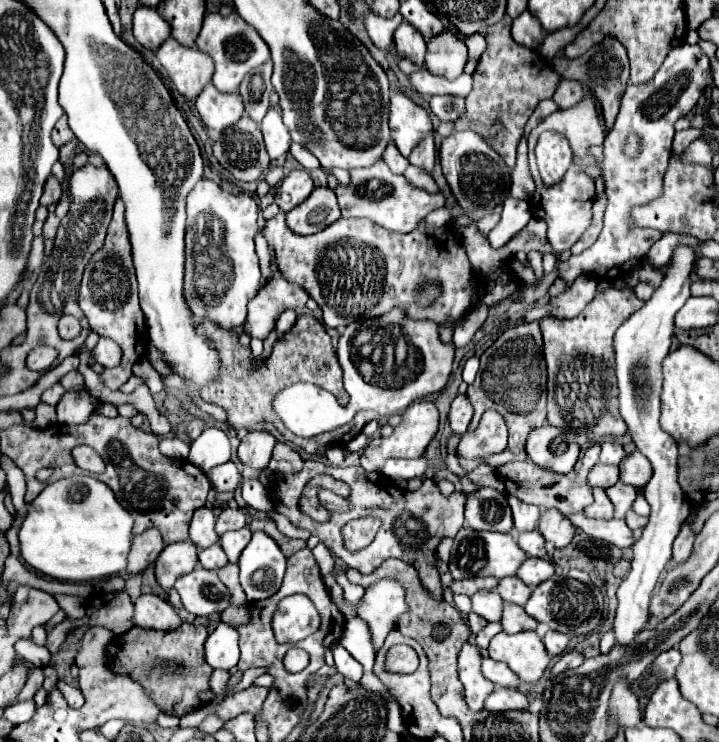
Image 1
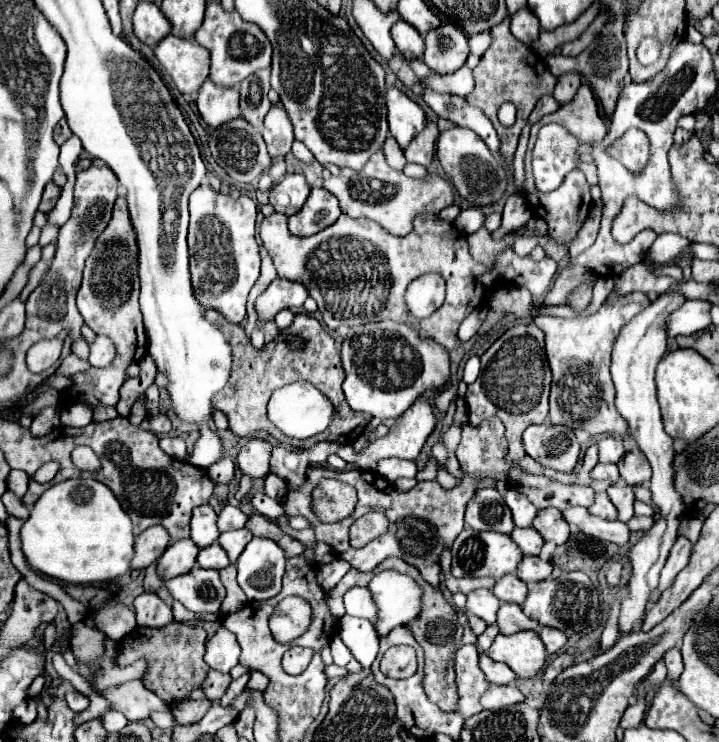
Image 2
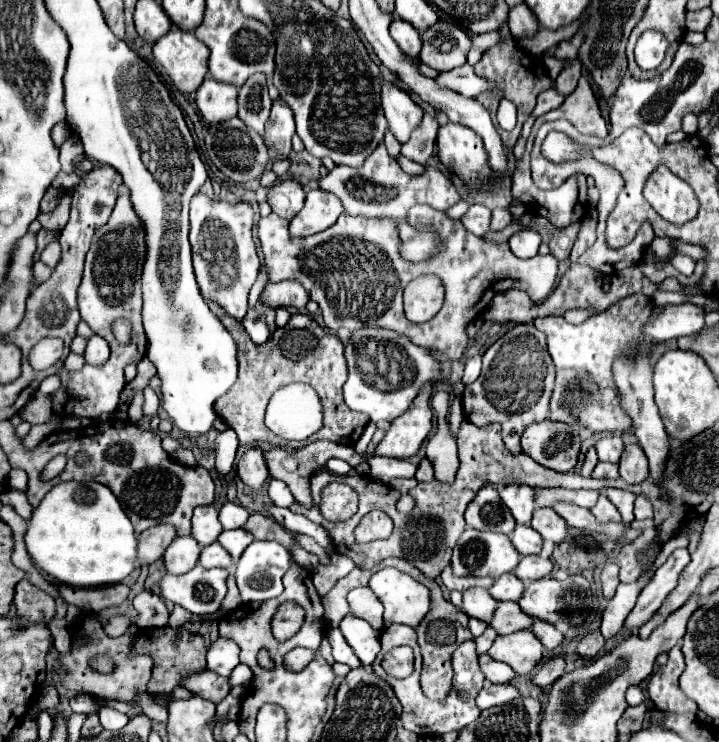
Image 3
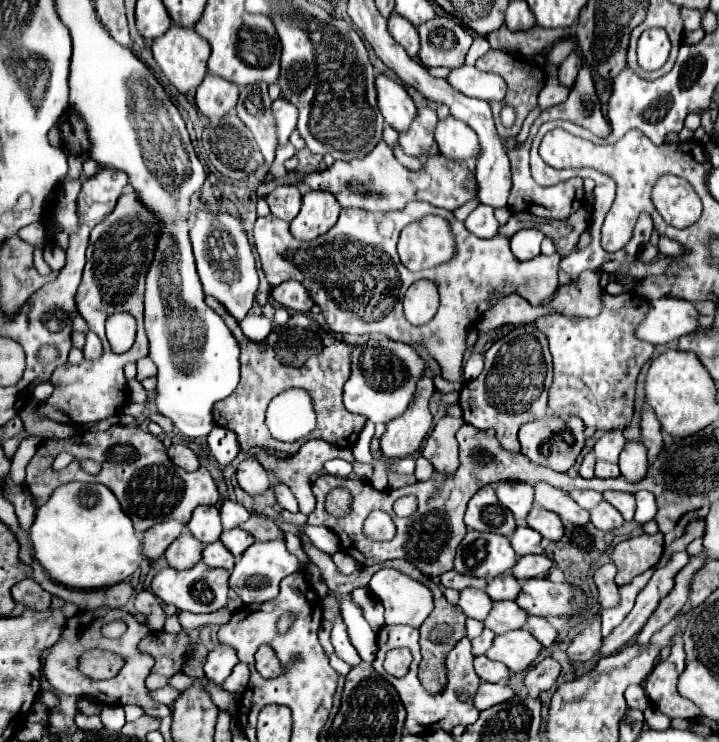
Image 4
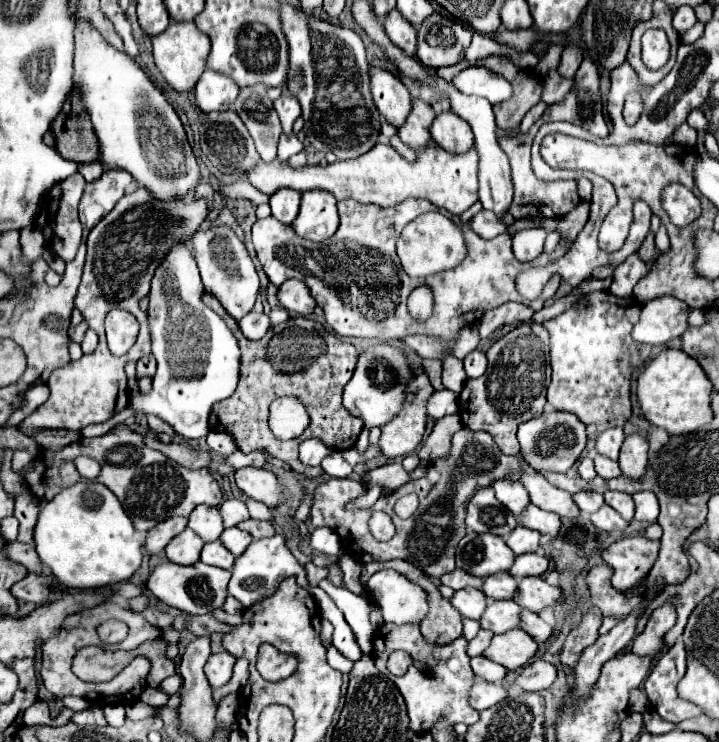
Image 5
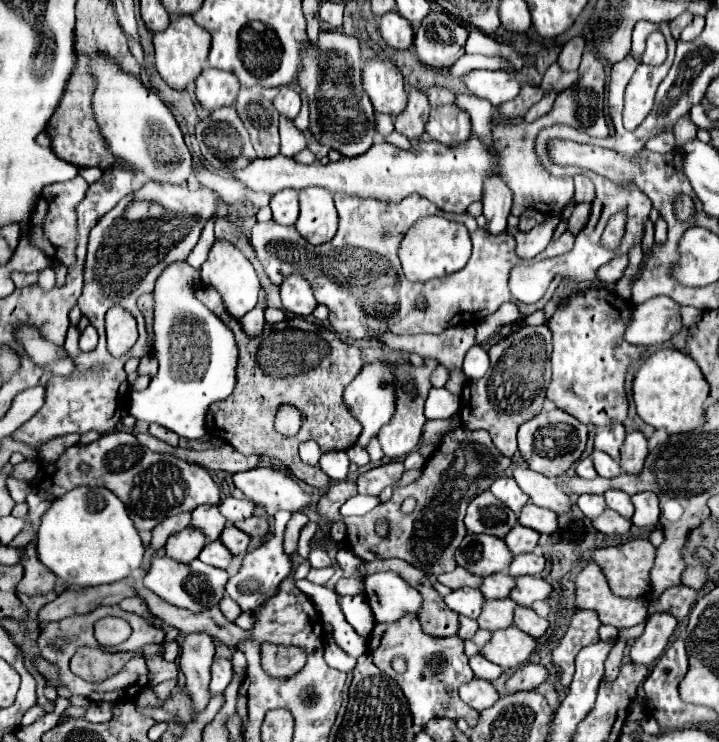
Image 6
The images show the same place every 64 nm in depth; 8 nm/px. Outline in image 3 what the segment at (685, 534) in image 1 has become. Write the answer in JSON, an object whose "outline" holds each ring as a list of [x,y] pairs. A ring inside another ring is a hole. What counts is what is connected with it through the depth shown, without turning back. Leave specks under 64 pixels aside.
{"outline":[[[686,548],[674,550],[672,556],[666,560],[664,566],[660,566],[648,586],[638,596],[638,602],[634,610],[628,614],[624,622],[624,634],[632,634],[642,624],[648,622],[648,616],[654,616],[654,612],[660,608],[664,598],[674,590],[678,584],[678,576],[684,570],[684,566],[690,562],[690,554]]]}

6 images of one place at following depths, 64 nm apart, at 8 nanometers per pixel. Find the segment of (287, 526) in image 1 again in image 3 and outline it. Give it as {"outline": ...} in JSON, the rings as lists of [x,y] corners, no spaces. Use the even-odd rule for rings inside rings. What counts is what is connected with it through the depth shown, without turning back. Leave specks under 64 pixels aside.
{"outline":[[[296,534],[294,538],[296,538],[296,540],[302,544],[302,548],[304,548],[304,550],[308,550],[308,552],[316,554],[322,566],[326,566],[326,564],[328,564],[328,556],[324,556],[324,548],[322,548],[322,546],[318,546],[314,538],[310,538],[310,536],[304,536],[304,534]]]}

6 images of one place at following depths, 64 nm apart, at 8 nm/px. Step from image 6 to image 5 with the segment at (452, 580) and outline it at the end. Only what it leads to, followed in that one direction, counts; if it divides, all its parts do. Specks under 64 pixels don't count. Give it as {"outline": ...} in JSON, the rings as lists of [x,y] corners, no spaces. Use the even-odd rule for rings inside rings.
{"outline":[[[456,568],[456,570],[440,576],[440,582],[444,584],[444,586],[450,586],[450,588],[454,588],[454,590],[460,590],[460,588],[466,588],[466,586],[480,588],[484,580],[482,580],[482,578],[476,578],[476,576],[468,574],[468,572],[464,572],[464,570],[460,570],[460,568]]]}

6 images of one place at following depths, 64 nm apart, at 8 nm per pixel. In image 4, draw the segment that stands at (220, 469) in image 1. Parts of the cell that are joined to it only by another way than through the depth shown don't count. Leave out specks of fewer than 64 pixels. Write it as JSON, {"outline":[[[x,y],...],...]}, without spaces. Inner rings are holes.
{"outline":[[[214,428],[208,438],[208,448],[210,452],[214,454],[214,458],[220,462],[220,464],[226,464],[226,462],[232,462],[238,452],[240,452],[240,446],[238,446],[238,440],[236,440],[236,434],[232,430],[226,430],[226,428]]]}

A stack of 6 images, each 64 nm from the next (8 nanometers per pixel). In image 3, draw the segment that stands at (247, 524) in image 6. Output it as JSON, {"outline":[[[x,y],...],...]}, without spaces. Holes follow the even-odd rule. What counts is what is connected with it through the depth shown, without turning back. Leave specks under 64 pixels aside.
{"outline":[[[252,514],[244,524],[244,530],[248,530],[256,540],[276,540],[286,548],[290,548],[294,540],[288,530],[284,530],[280,524],[276,524],[276,520],[264,514]]]}

